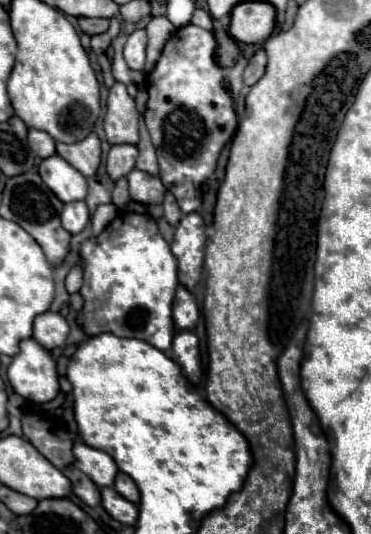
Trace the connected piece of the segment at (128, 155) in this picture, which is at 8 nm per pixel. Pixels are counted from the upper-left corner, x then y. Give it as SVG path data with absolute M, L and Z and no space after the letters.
M129 143L113 145L109 151L109 157L107 157L107 173L111 175L111 179L125 177L135 167L137 155L139 155L139 151L135 145L129 145Z

